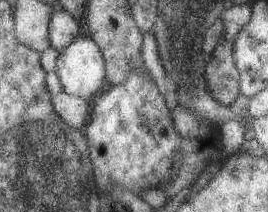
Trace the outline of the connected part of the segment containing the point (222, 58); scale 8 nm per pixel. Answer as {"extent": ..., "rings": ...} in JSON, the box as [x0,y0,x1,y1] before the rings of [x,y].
{"extent":[205,44,239,108],"rings":[[[219,44],[211,52],[213,60],[205,64],[205,82],[209,94],[223,104],[225,108],[233,108],[233,102],[239,94],[239,74],[233,62],[233,44]]]}

